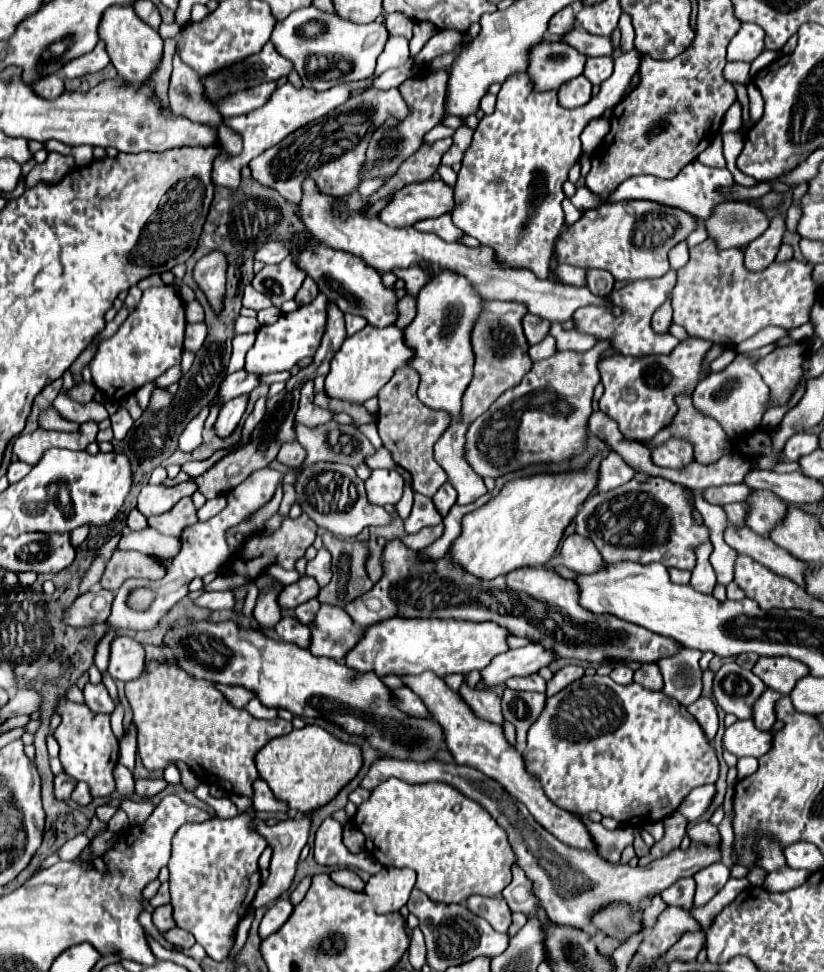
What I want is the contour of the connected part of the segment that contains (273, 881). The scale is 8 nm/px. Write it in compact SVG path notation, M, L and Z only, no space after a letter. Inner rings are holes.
M313 811L303 813L303 815L297 815L297 817L287 819L287 821L279 821L279 823L275 823L273 827L265 825L261 819L255 819L255 821L257 821L257 827L259 827L259 833L261 833L263 837L267 837L269 845L273 847L273 865L271 865L269 877L265 879L265 883L261 885L261 889L257 891L257 895L255 895L255 899L253 899L253 909L259 909L259 907L263 907L263 905L267 905L267 903L277 901L277 899L291 887L291 881L293 881L295 871L297 871L299 853L301 853L301 849L305 847L305 843L307 843L307 839L309 839L311 817L313 817Z

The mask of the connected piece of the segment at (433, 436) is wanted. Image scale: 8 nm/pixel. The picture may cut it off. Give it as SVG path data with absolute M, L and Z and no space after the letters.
M401 367L389 379L389 383L379 391L379 413L377 413L377 427L383 439L383 447L387 447L399 467L411 473L413 489L427 497L433 497L435 491L447 481L445 471L433 459L433 445L435 441L449 429L451 415L447 411L437 411L423 405L417 397L419 375L409 369Z

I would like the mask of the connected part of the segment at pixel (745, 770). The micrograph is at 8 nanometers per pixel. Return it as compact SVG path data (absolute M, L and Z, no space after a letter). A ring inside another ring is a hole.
M743 757L743 759L737 761L737 779L739 777L747 777L747 775L751 775L755 771L757 771L757 759Z

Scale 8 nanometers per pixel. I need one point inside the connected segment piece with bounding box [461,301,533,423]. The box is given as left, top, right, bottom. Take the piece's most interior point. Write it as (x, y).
(501, 359)

